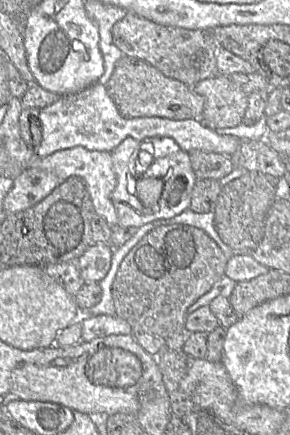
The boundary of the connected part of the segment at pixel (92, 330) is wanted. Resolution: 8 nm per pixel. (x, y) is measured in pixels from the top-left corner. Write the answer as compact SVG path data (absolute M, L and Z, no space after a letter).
M82 315L78 321L81 324L81 339L84 342L90 342L94 339L103 338L109 335L133 334L131 326L116 315Z

